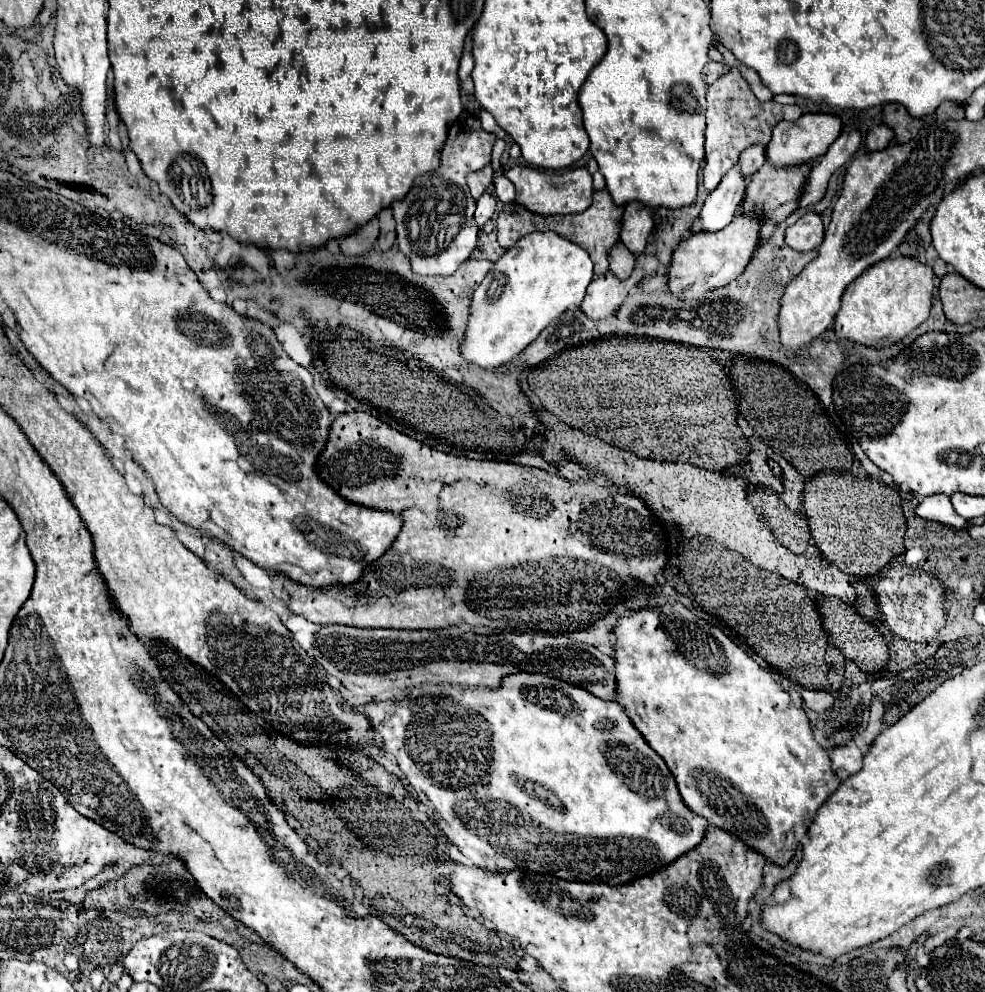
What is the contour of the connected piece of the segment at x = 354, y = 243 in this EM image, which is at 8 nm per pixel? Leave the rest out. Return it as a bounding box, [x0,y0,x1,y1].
[339,217,379,255]

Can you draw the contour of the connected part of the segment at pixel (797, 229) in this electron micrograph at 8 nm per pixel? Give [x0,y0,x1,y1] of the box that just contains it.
[785,213,823,251]

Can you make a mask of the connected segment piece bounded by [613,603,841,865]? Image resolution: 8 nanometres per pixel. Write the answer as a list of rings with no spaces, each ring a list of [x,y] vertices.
[[[663,603],[659,607],[641,607],[641,609],[627,609],[613,625],[613,649],[615,649],[615,681],[617,681],[617,703],[625,709],[629,719],[633,721],[633,727],[643,735],[643,739],[649,743],[657,755],[663,757],[669,771],[675,777],[677,789],[681,793],[681,799],[685,805],[705,817],[709,823],[729,829],[739,839],[743,839],[749,847],[763,853],[767,859],[771,859],[777,865],[787,865],[791,857],[795,855],[795,849],[799,845],[799,839],[805,839],[807,829],[815,817],[815,811],[821,807],[821,803],[839,787],[839,779],[831,773],[831,759],[827,749],[823,749],[813,739],[813,729],[807,719],[807,713],[803,709],[801,695],[791,687],[787,679],[779,679],[771,671],[765,671],[757,661],[753,661],[741,647],[737,647],[719,627],[707,623],[705,619],[691,613],[681,603]]]

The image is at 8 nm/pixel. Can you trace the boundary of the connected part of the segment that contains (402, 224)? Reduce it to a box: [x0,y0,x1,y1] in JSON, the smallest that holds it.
[391,113,497,277]

